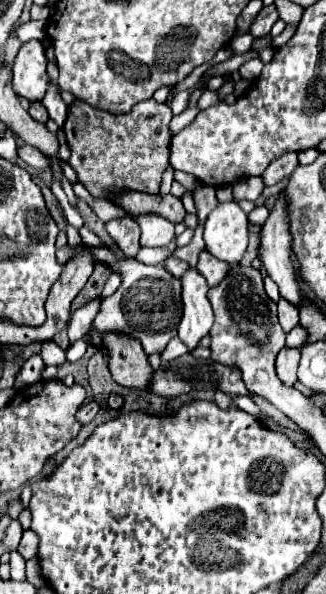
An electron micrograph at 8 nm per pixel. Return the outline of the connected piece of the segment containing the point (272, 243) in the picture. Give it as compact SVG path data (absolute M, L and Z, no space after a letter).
M280 196L274 212L262 226L260 236L260 260L268 272L268 276L278 284L280 294L298 306L302 298L302 290L296 282L296 268L292 262L290 250L290 234L288 234L288 216L284 210L284 196Z

